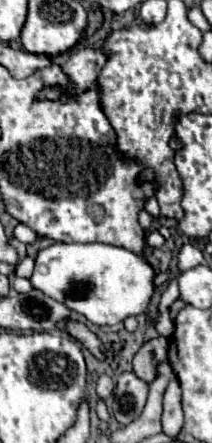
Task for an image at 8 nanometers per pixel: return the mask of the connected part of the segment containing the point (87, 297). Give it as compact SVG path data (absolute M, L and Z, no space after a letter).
M54 243L46 249L40 249L30 281L34 289L40 289L48 297L62 301L72 311L82 313L94 325L116 325L130 315L144 313L154 293L152 267L132 251L116 245L106 245L106 243Z

